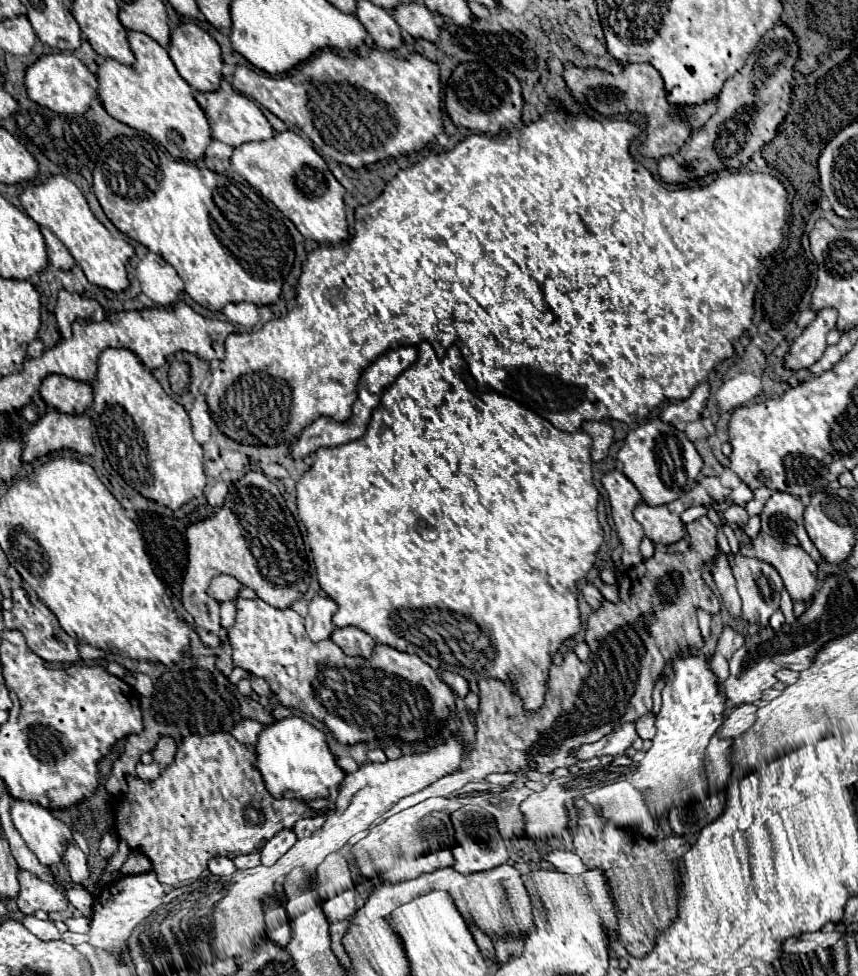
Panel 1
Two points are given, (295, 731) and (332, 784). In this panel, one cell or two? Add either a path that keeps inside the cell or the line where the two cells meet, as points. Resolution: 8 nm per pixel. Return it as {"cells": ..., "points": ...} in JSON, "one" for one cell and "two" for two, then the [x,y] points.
{"cells":"one","points":[[296,746],[319,772]]}

